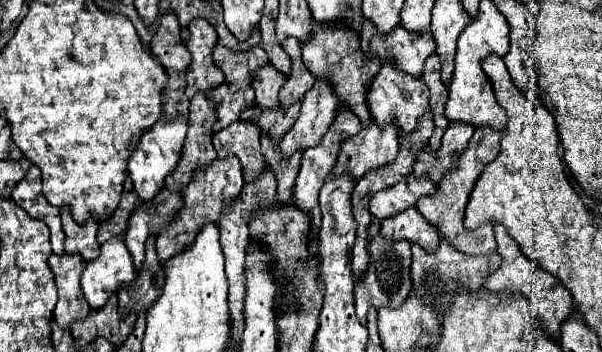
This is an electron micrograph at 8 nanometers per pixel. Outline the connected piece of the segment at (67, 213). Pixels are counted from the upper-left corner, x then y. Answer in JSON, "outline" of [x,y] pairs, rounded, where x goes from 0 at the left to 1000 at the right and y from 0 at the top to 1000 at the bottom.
{"outline":[[[101,591],[101,631],[108,659],[108,716],[131,716],[138,739],[154,739],[164,727],[164,693],[161,693],[161,631],[154,614],[141,636],[128,636],[121,625],[118,591]]]}

